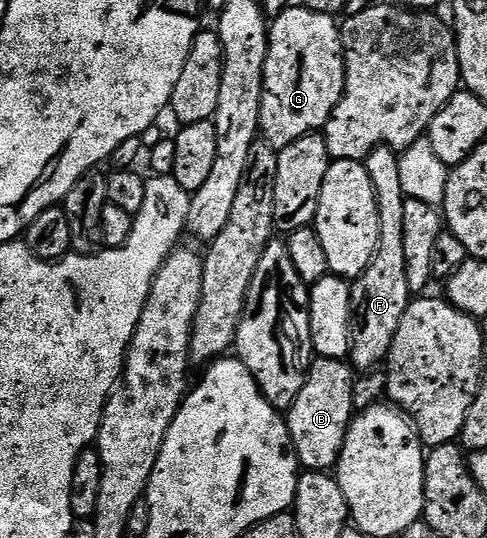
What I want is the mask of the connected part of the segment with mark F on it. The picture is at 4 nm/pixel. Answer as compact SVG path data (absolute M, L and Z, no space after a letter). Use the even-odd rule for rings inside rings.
M376 147L363 160L367 177L375 189L379 209L379 245L371 265L352 284L353 289L353 345L351 363L358 372L366 373L380 368L389 358L391 341L403 321L403 313L411 302L407 285L407 257L403 257L403 180L399 174L400 154L391 147Z

